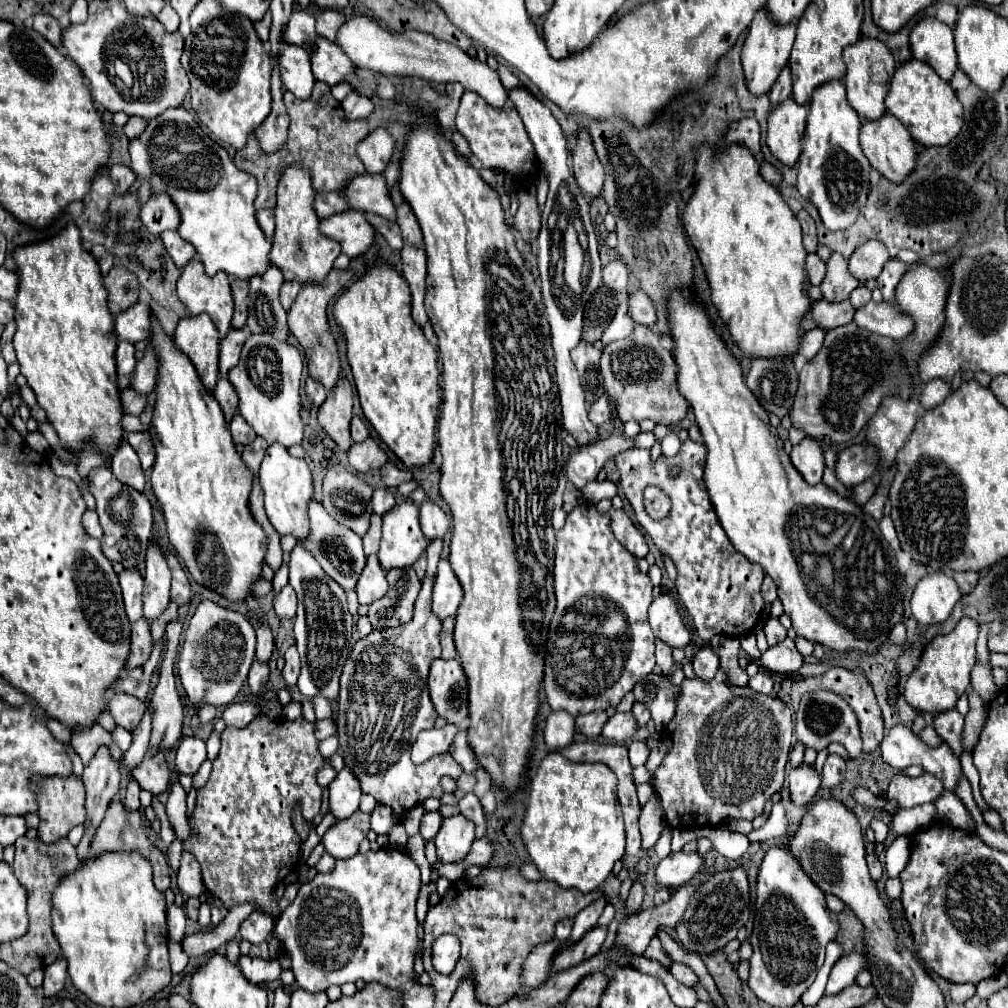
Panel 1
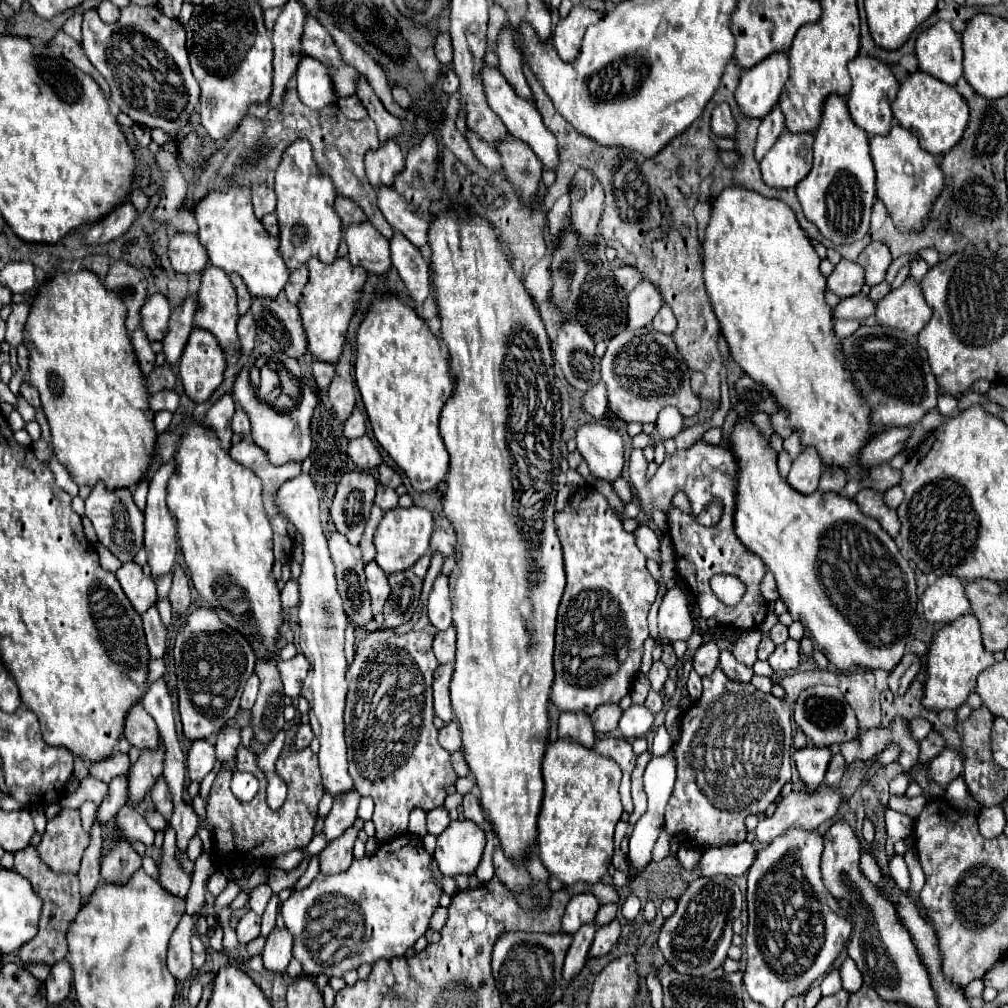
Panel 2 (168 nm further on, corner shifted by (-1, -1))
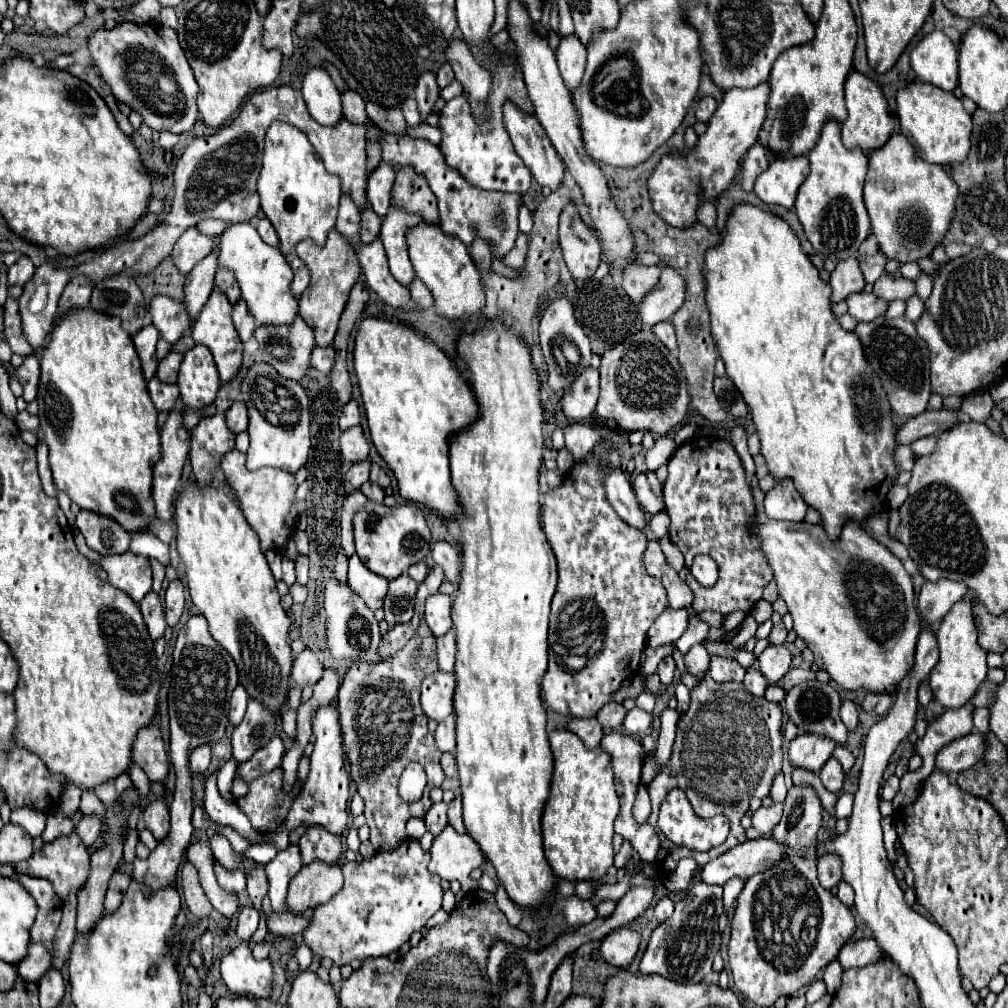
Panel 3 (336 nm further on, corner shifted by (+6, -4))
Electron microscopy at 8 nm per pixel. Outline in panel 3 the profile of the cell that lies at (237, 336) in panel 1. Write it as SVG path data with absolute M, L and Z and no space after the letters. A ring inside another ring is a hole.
M240 299L238 305L234 305L232 321L234 321L234 327L236 327L242 343L246 343L246 341L252 337L254 329L256 329L256 321L254 321L254 317L250 315L250 311L246 309L246 303L244 303L242 299Z

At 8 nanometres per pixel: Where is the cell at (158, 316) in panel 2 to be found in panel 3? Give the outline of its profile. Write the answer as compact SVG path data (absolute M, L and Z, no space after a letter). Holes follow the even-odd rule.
M158 295L152 299L148 313L152 317L152 325L158 329L160 337L168 343L176 343L184 329L190 327L190 317L186 313L186 307L170 297Z

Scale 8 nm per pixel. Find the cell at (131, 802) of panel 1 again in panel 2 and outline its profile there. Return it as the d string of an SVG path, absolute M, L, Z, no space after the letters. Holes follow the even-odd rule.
M125 804L119 814L117 814L117 824L123 830L123 834L127 838L135 838L139 842L143 842L145 846L153 844L153 836L155 832L149 828L149 824L145 822L145 818L129 804Z

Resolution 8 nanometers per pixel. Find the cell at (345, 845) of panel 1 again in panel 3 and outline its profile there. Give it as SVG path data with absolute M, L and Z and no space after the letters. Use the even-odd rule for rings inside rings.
M310 863L298 871L288 889L288 907L292 913L300 913L318 903L326 903L344 883L338 863Z

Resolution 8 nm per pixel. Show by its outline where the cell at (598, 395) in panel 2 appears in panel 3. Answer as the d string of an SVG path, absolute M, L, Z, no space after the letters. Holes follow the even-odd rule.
M588 367L574 385L564 391L562 411L570 421L586 421L590 419L598 399L598 371Z

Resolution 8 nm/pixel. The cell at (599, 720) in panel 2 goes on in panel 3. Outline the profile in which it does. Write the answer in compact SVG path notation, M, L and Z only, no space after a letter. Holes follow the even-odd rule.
M612 701L612 703L606 703L606 707L602 707L602 711L598 711L596 719L602 723L602 727L606 731L612 731L612 729L620 729L622 727L624 715L626 715L626 709L620 703Z

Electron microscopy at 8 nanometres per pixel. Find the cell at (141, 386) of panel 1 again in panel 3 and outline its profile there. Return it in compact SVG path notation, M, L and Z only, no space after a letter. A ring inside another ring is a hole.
M214 249L186 277L186 283L184 283L184 305L186 305L186 311L188 311L192 321L200 315L202 307L206 305L206 299L210 297L210 293L214 289L214 273L218 269L216 267L216 257L218 257L218 251Z

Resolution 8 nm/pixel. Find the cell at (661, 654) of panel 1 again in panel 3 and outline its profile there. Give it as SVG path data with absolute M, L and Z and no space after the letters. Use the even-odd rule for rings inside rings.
M668 655L668 657L662 659L662 663L658 665L660 681L662 681L664 685L670 685L670 683L672 683L672 677L674 677L674 671L676 671L676 663L674 663L672 655Z

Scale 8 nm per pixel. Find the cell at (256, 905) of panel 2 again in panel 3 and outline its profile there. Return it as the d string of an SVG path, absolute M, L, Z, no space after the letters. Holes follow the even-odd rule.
M215 859L213 865L216 879L218 879L218 883L220 883L222 889L232 891L232 893L242 893L246 889L246 873L244 871L240 871L240 869L228 871L228 869L224 869Z

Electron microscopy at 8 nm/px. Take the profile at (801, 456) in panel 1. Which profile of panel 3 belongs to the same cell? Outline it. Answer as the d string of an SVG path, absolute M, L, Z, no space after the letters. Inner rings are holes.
M792 479L776 481L776 485L766 493L764 511L770 519L782 521L802 521L806 515L806 501L798 495Z

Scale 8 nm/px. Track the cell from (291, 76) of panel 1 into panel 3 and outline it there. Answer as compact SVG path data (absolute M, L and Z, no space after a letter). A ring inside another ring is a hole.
M310 67L302 79L300 89L308 113L320 125L336 125L342 117L342 103L340 93L334 87L330 75L320 67Z

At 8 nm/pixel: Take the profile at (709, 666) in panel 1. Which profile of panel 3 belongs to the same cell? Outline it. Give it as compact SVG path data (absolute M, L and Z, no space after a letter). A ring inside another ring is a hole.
M700 643L700 645L692 645L690 647L690 651L684 655L684 661L686 661L686 669L688 669L690 675L702 677L708 671L710 655L708 655L706 647Z

